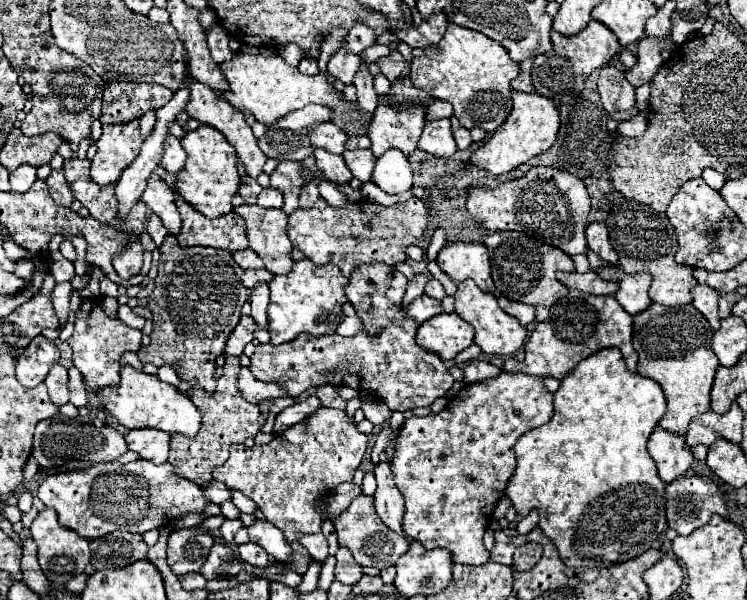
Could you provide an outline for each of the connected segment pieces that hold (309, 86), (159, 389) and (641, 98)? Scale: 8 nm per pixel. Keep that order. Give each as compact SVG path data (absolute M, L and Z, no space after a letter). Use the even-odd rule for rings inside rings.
M236 53L234 59L222 63L220 69L230 85L230 89L224 93L224 99L240 111L248 109L264 125L272 125L290 111L302 109L310 103L318 103L332 111L332 123L338 125L348 137L368 133L372 117L368 117L368 113L364 113L360 105L356 105L356 101L344 101L342 91L334 89L332 83L328 83L326 73L310 77L300 73L298 67L288 65L280 55L264 57L264 55L244 55L244 53Z
M122 367L120 377L122 377L120 385L104 387L94 393L96 399L102 403L102 407L106 409L106 413L112 415L120 425L124 425L126 429L146 429L148 427L148 429L160 429L170 435L180 433L190 439L196 437L200 423L202 423L202 415L192 405L192 401L186 395L182 395L176 387L162 383L158 377L146 375L132 367Z
M640 85L636 87L636 109L646 111L648 107L648 97L650 97L650 85Z

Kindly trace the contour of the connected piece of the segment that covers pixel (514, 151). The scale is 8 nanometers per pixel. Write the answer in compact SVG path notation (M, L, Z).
M512 91L512 101L514 101L514 109L512 109L510 117L504 121L504 125L500 125L500 129L496 129L494 137L486 145L478 147L470 157L472 165L488 171L490 175L504 175L504 173L520 167L528 159L548 151L556 141L560 117L558 117L558 109L554 107L554 103L550 99L540 97L536 93Z

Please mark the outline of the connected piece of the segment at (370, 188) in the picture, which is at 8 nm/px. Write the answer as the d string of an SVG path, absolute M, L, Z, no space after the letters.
M368 181L363 184L360 193L363 201L371 201L383 206L391 206L397 203L404 203L414 196L414 187L401 195L389 195L383 192L377 185Z

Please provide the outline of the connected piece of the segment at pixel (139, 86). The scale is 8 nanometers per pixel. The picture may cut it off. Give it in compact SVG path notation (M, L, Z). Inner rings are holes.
M106 81L104 109L100 113L102 123L128 123L144 115L146 111L160 109L160 105L172 99L172 91L152 83L128 83Z

